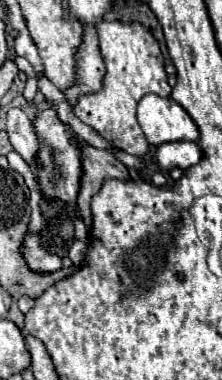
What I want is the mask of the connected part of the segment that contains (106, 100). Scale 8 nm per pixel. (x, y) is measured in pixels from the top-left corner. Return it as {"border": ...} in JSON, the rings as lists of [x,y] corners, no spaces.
{"border":[[[104,21],[98,25],[100,51],[106,61],[106,77],[102,91],[94,95],[84,95],[74,107],[74,113],[80,121],[96,129],[104,139],[112,141],[114,149],[126,151],[130,155],[144,157],[150,151],[150,143],[146,141],[138,121],[136,107],[140,99],[148,93],[170,97],[168,75],[164,71],[164,57],[158,47],[158,41],[152,33],[140,23],[120,23],[120,21]]]}

